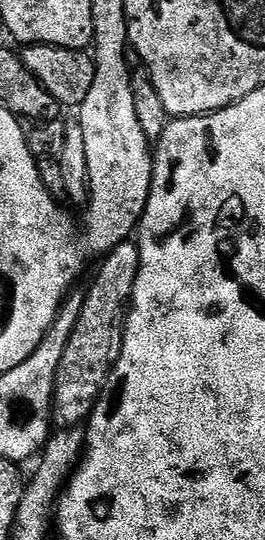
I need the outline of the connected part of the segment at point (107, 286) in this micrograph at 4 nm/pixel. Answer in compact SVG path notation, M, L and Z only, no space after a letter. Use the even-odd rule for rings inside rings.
M136 241L119 244L110 254L100 259L101 267L89 290L84 291L83 312L79 324L71 332L71 341L63 356L61 371L57 373L57 393L53 396L53 416L61 428L77 428L88 419L101 399L109 373L119 360L125 335L125 316L139 276L139 248Z

